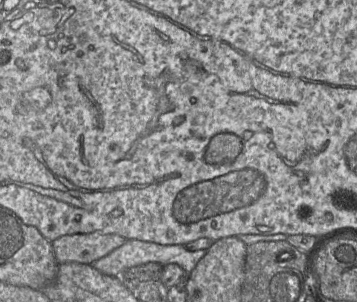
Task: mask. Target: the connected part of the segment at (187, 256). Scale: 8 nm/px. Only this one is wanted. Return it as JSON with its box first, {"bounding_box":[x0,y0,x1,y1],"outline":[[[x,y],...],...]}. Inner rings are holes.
{"bounding_box":[91,239,207,277],"outline":[[[131,239],[91,265],[102,274],[120,277],[125,270],[149,262],[162,265],[173,263],[189,275],[206,253],[207,249],[190,251],[184,245],[162,245]]]}

